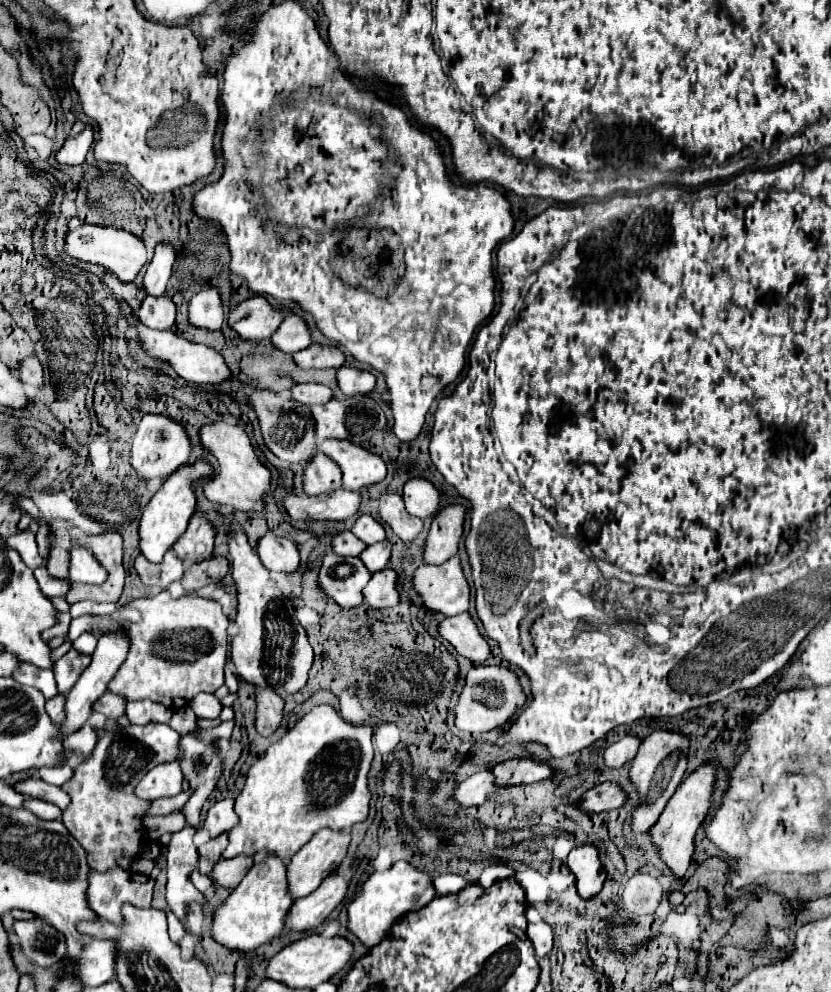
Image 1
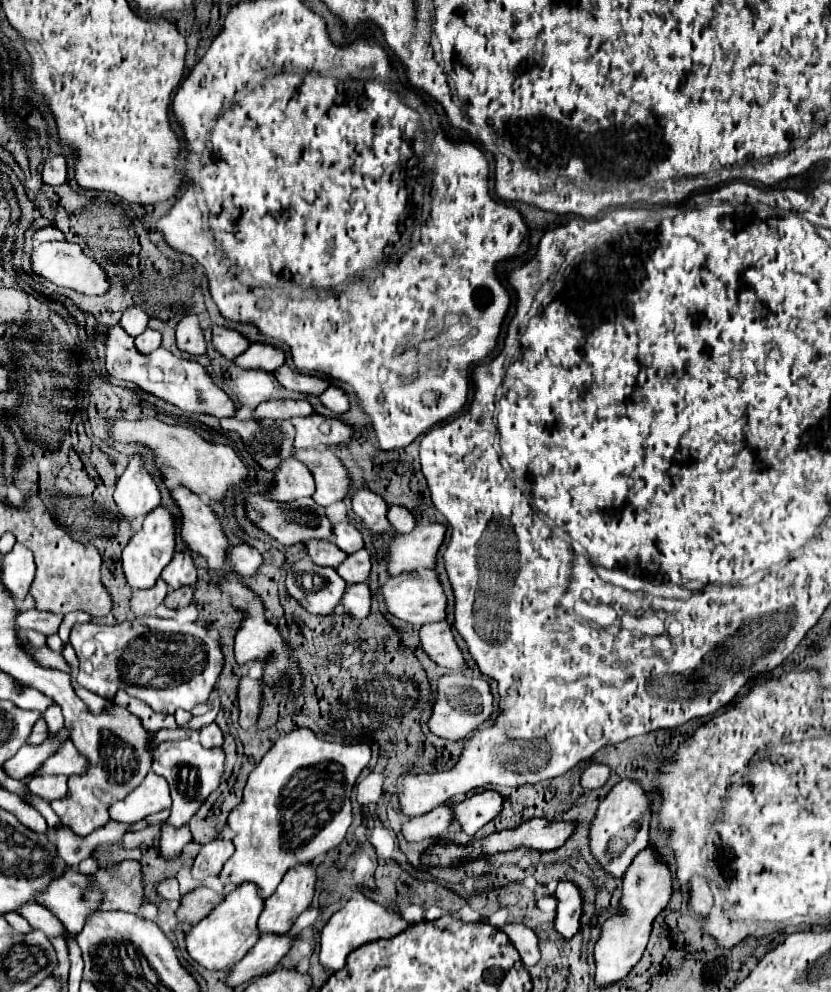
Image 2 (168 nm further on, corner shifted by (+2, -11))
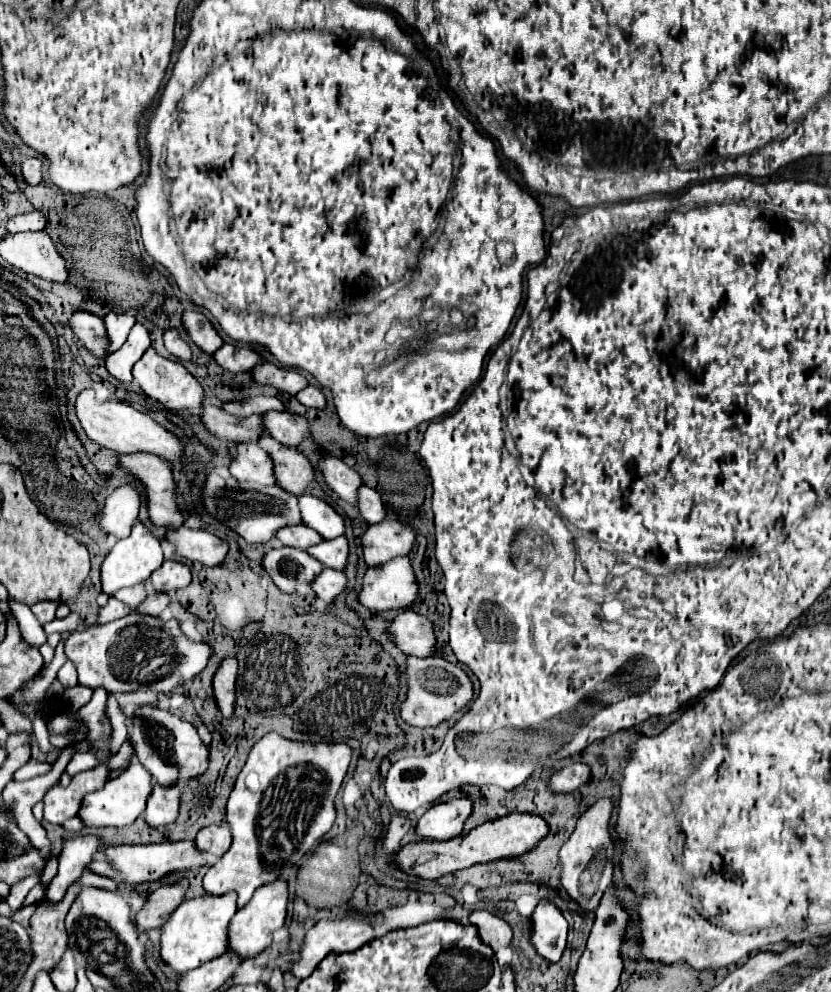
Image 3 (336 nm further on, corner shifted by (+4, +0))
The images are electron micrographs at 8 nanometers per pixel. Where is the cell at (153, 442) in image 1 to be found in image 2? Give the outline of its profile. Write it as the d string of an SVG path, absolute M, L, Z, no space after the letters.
M139 456L131 458L127 470L117 482L113 498L119 508L119 514L129 522L139 522L153 508L159 506L161 494L155 476L143 468Z

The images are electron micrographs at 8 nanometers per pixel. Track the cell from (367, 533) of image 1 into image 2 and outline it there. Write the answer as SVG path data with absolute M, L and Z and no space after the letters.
M349 522L333 524L333 542L343 552L357 552L363 548L361 532L355 526L351 526Z

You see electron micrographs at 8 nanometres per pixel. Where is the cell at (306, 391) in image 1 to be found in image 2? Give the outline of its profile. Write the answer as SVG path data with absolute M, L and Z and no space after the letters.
M269 400L259 404L253 410L255 420L281 420L281 418L295 418L295 416L309 416L313 412L311 404L305 400Z

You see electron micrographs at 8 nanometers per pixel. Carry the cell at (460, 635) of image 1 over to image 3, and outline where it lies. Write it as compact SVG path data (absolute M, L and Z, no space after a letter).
M403 611L401 615L397 615L389 631L399 649L407 655L425 659L435 653L437 639L433 633L433 623L415 611Z

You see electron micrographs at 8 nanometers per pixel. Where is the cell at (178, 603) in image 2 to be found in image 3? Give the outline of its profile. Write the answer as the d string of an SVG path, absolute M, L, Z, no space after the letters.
M151 593L141 607L137 607L139 613L145 613L145 615L159 615L163 609L169 607L169 595L167 593Z

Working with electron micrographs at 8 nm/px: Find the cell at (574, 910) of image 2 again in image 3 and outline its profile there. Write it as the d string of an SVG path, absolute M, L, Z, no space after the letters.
M543 899L531 915L533 945L547 961L559 961L567 945L567 919L549 899Z

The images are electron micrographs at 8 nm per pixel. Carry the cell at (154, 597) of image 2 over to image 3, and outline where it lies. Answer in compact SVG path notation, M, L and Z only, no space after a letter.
M109 599L109 603L105 607L101 607L99 611L99 619L97 623L107 623L107 621L115 621L119 617L125 617L131 613L131 607L123 601L117 601L117 599Z

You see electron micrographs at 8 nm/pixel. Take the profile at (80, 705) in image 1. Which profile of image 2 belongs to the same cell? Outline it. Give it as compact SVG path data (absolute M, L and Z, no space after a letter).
M63 728L53 740L45 740L39 746L27 746L25 744L25 748L21 748L13 758L9 758L1 768L5 770L7 776L21 780L29 772L33 772L37 766L41 766L41 762L45 762L53 752L57 752L61 742L67 738L69 738L69 730Z

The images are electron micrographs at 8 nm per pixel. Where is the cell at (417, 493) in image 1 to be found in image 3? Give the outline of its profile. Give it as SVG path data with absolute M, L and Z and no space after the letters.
M373 487L359 489L359 511L367 523L381 523L389 515L389 509L383 503L381 493Z

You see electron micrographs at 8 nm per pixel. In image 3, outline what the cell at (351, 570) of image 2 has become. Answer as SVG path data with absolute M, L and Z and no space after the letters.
M337 537L337 539L323 541L315 547L311 547L307 553L317 557L319 561L323 561L325 567L345 569L347 559L349 559L349 543L347 543L347 537Z

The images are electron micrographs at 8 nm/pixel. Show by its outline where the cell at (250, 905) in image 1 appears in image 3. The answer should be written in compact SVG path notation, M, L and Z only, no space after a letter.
M237 893L223 895L205 895L183 901L169 921L163 925L161 935L161 957L177 973L187 973L229 949L229 925L237 913Z

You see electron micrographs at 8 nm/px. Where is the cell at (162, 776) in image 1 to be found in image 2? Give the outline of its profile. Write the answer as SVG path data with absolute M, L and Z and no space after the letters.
M149 772L145 780L133 792L129 792L129 796L125 796L125 800L109 806L109 818L119 824L135 824L145 816L161 812L169 806L171 796L167 782L161 776Z

